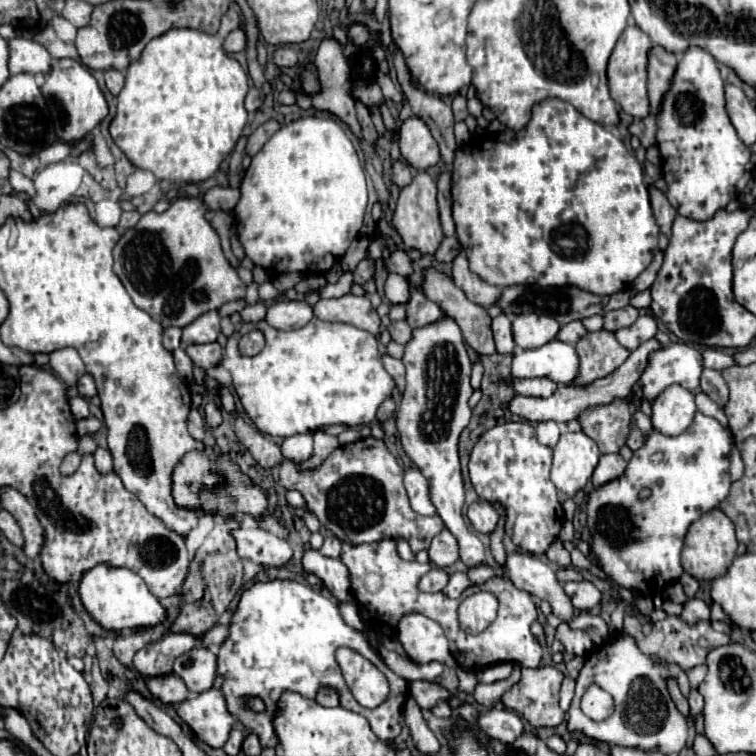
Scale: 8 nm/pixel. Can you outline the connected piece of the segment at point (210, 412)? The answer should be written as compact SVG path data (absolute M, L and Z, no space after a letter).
M209 401L205 405L203 413L205 413L205 421L207 421L209 427L219 427L221 425L221 409L213 401Z

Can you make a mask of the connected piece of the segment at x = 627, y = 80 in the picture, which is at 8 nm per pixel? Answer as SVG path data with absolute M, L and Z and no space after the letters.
M627 27L623 35L619 37L611 59L607 67L607 77L609 77L609 89L613 99L621 105L621 109L635 119L645 119L649 115L649 99L647 99L647 57L649 51L653 49L653 43L649 35L645 35L639 27Z

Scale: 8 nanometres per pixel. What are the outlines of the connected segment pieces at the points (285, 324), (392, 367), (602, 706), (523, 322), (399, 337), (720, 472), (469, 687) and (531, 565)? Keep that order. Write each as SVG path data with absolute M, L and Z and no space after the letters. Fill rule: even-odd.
M277 299L269 305L265 321L277 329L301 329L313 319L313 307L305 301Z
M383 355L383 357L381 357L381 363L383 363L383 367L387 369L387 373L395 379L397 389L403 391L403 387L405 387L405 369L403 369L401 359L393 359L391 355Z
M591 685L581 697L581 709L587 717L601 721L613 713L613 697L597 685Z
M527 313L513 319L513 337L521 349L537 349L557 337L561 325L549 315Z
M395 321L395 323L391 323L389 325L389 331L391 331L393 341L397 341L397 343L403 343L405 345L405 343L411 341L413 329L411 329L411 325L407 321Z
M697 411L689 429L677 437L667 437L659 431L653 431L649 437L645 437L643 447L633 453L625 475L589 495L587 527L593 533L591 553L605 573L617 581L617 585L633 589L639 595L655 595L681 577L681 547L689 525L703 513L719 507L719 503L729 495L731 447L731 433L717 419ZM631 513L641 513L641 517L635 517L633 521Z
M457 669L457 673L459 673L459 681L461 681L461 689L463 691L467 691L467 693L473 693L475 691L475 687L479 685L479 681L477 681L477 675L473 673L473 671L465 671L465 669Z
M509 553L503 569L519 589L547 601L561 621L573 621L575 607L571 605L571 597L563 591L563 585L549 565L529 553Z

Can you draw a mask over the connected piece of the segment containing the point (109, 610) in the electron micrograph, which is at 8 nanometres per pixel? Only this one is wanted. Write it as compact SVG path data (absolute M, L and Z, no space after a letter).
M97 565L81 577L77 587L89 615L107 631L139 631L143 627L155 627L167 619L167 611L163 609L159 599L147 589L143 579L129 569Z

